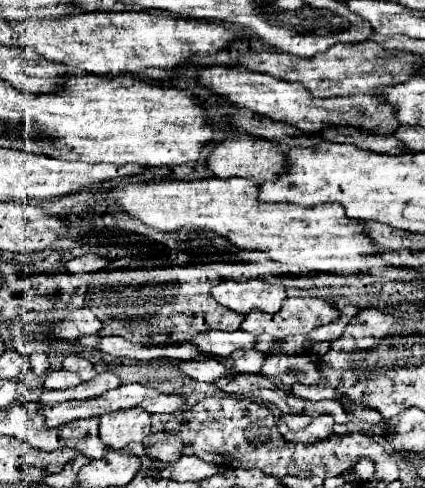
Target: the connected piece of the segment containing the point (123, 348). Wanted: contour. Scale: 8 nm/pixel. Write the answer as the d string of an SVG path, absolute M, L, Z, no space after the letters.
M111 335L111 337L103 337L99 341L97 347L93 347L97 351L103 351L103 353L109 353L113 357L133 357L133 359L145 359L151 357L147 349L147 345L137 345L137 343L129 343L125 341L123 337L117 337L117 335Z

